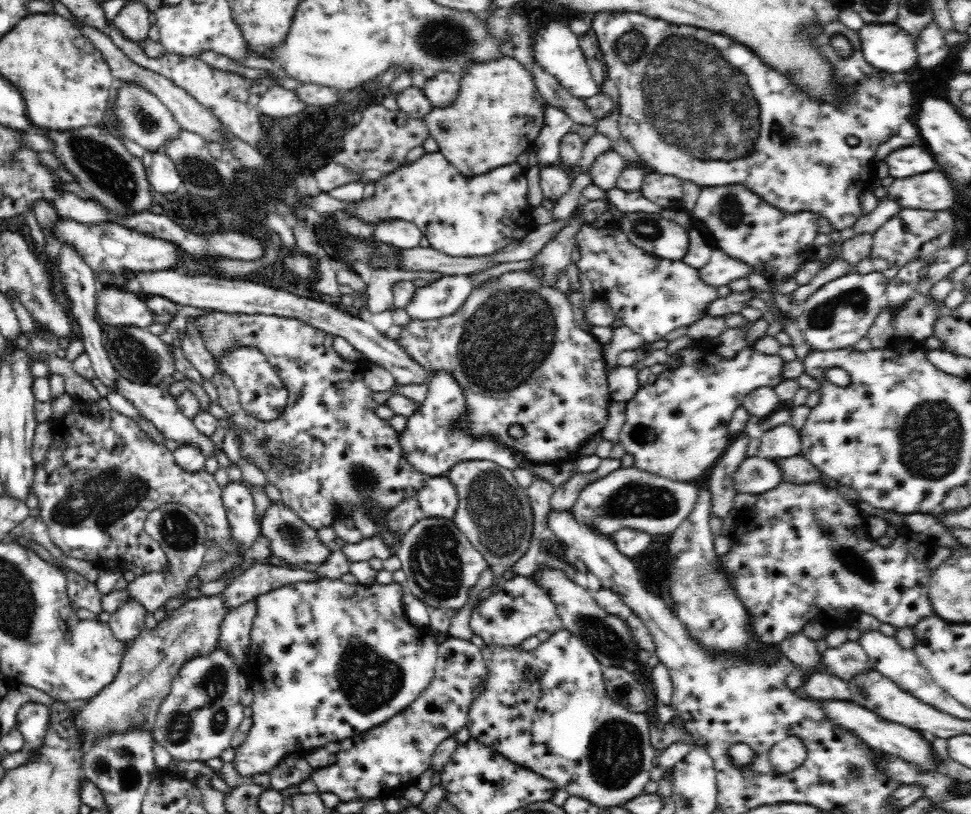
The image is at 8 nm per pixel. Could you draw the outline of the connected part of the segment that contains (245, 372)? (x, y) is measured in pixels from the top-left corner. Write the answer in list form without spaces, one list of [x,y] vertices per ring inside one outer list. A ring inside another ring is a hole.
[[[234,348],[226,351],[217,362],[217,370],[221,370],[232,379],[238,389],[239,400],[242,407],[251,416],[263,421],[278,419],[284,412],[288,400],[288,389],[282,384],[281,378],[274,372],[272,365],[266,357],[256,348]]]

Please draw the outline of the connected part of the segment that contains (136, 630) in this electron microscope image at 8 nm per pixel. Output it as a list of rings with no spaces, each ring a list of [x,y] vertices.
[[[128,600],[110,615],[107,625],[116,640],[130,643],[145,629],[146,614],[147,610],[137,600]]]

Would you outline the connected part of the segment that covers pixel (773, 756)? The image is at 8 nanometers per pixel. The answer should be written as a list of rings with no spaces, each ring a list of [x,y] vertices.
[[[786,736],[784,741],[778,742],[770,750],[769,758],[773,764],[774,770],[778,772],[781,776],[788,776],[789,774],[796,773],[802,767],[802,763],[807,758],[806,746],[802,743],[802,740],[797,736]]]

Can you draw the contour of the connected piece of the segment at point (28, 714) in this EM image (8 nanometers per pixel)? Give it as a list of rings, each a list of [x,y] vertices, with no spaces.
[[[37,702],[23,704],[16,716],[16,728],[23,734],[24,751],[32,753],[44,743],[44,734],[48,732],[50,711],[48,706]]]

